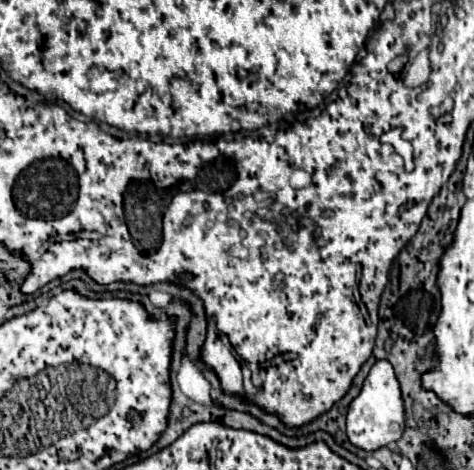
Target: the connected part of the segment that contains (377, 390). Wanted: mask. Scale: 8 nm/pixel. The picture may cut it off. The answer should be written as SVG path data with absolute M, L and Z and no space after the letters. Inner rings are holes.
M376 361L360 389L360 393L348 405L348 437L350 441L364 449L374 451L386 447L392 441L398 441L404 431L404 401L400 393L400 383L394 375L394 369L388 361Z

